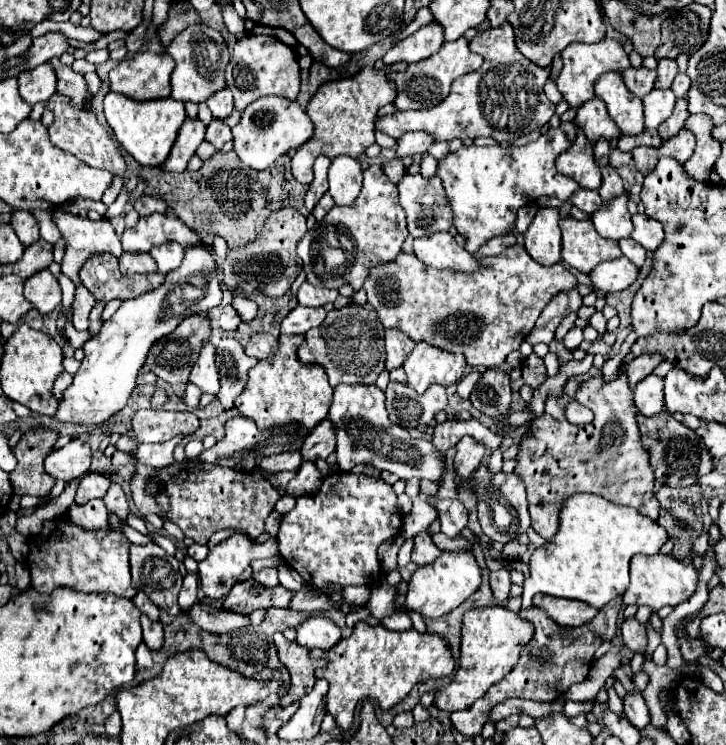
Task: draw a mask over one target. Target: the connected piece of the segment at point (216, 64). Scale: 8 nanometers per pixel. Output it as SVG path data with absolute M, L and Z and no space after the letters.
M208 23L190 25L188 29L184 29L184 33L178 33L164 51L176 63L176 69L172 73L172 99L178 99L184 103L186 101L200 103L200 101L206 101L214 91L226 85L224 69L228 65L230 53L222 35L216 29L212 29Z

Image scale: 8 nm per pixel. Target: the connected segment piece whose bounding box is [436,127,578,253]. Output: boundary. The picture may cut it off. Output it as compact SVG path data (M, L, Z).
M562 127L550 129L546 135L540 135L538 141L522 145L522 147L476 147L476 145L464 145L460 151L448 153L446 157L442 157L438 161L438 171L436 175L444 181L444 189L450 201L450 207L454 211L454 225L458 227L458 231L468 239L466 241L466 251L476 253L488 239L508 231L514 225L516 213L520 207L524 207L530 201L536 201L538 197L544 195L552 195L558 197L560 201L568 201L568 197L572 197L572 193L578 189L576 181L572 181L572 177L566 177L562 173L556 171L554 161L560 153L564 153L570 147L570 139L568 135L562 131Z

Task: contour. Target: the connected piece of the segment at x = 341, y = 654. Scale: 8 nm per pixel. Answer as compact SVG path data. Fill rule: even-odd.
M358 621L348 637L340 639L336 649L312 649L312 657L328 657L330 663L322 671L322 677L330 683L326 695L326 709L334 715L342 729L348 729L354 721L354 707L360 699L374 699L382 709L390 709L410 689L426 679L444 677L454 671L454 657L448 641L438 633L420 633L416 629L390 631L384 625L368 625Z

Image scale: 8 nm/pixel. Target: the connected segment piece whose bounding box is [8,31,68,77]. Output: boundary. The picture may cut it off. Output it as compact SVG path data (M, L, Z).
M52 31L52 33L46 33L44 37L36 37L34 45L24 55L26 65L20 67L20 69L12 69L8 73L8 77L16 77L24 69L34 69L36 65L40 65L44 61L50 61L52 57L60 57L66 51L68 51L68 37L64 33L60 33L60 31Z

